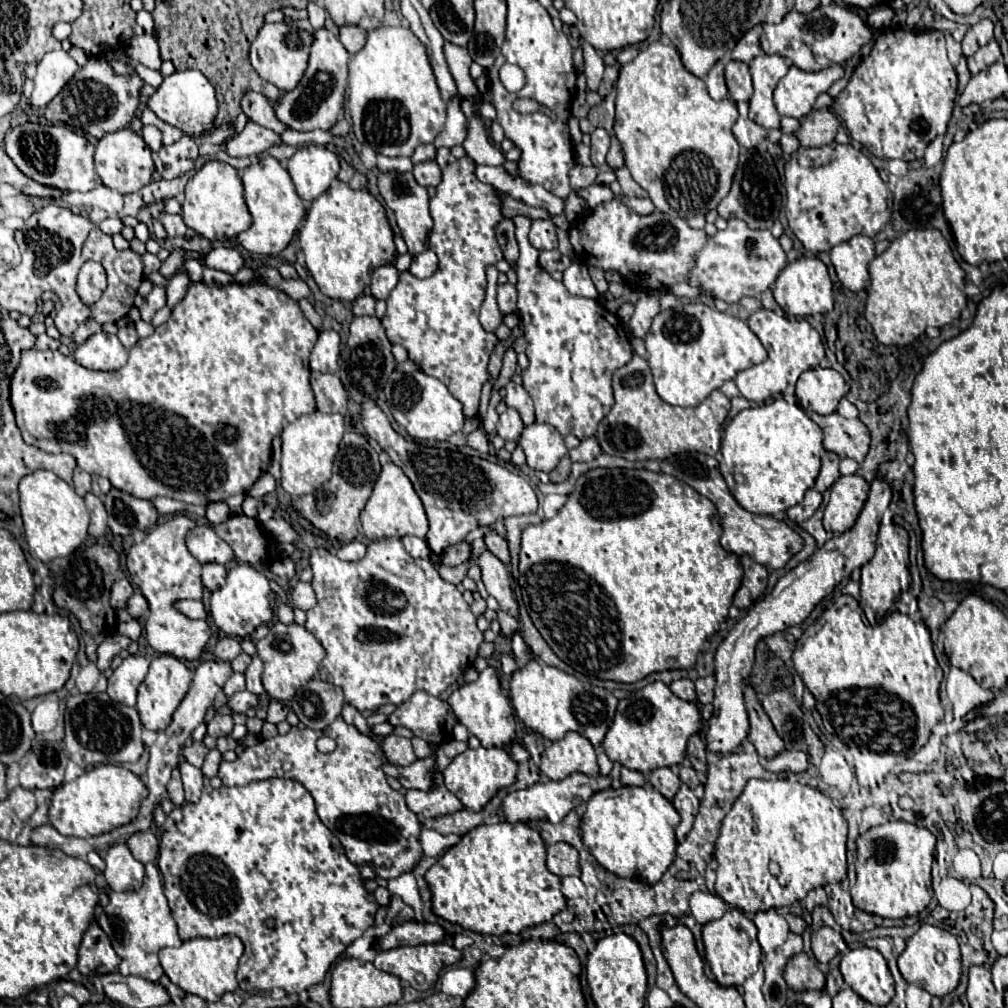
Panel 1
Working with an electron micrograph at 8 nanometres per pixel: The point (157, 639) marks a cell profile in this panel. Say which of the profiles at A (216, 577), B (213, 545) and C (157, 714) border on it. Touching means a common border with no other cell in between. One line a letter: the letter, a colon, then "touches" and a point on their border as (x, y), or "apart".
A: touches (201, 579)
B: touches (188, 548)
C: touches (170, 655)

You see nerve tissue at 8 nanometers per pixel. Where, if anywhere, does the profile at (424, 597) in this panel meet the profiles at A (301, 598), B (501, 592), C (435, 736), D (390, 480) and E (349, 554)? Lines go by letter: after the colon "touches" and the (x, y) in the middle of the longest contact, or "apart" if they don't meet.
A: touches (315, 597)
B: apart
C: touches (422, 691)
D: touches (384, 538)
E: touches (357, 559)

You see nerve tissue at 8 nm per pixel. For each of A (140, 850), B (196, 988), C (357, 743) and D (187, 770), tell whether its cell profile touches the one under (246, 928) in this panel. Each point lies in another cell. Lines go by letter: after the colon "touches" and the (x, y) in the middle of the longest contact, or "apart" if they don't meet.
A: touches (158, 849)
B: touches (219, 937)
C: touches (315, 809)
D: touches (195, 801)

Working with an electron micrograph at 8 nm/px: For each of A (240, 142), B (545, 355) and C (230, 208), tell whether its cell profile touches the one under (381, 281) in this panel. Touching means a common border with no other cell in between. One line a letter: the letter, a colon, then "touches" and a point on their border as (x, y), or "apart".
A: apart
B: apart
C: apart

